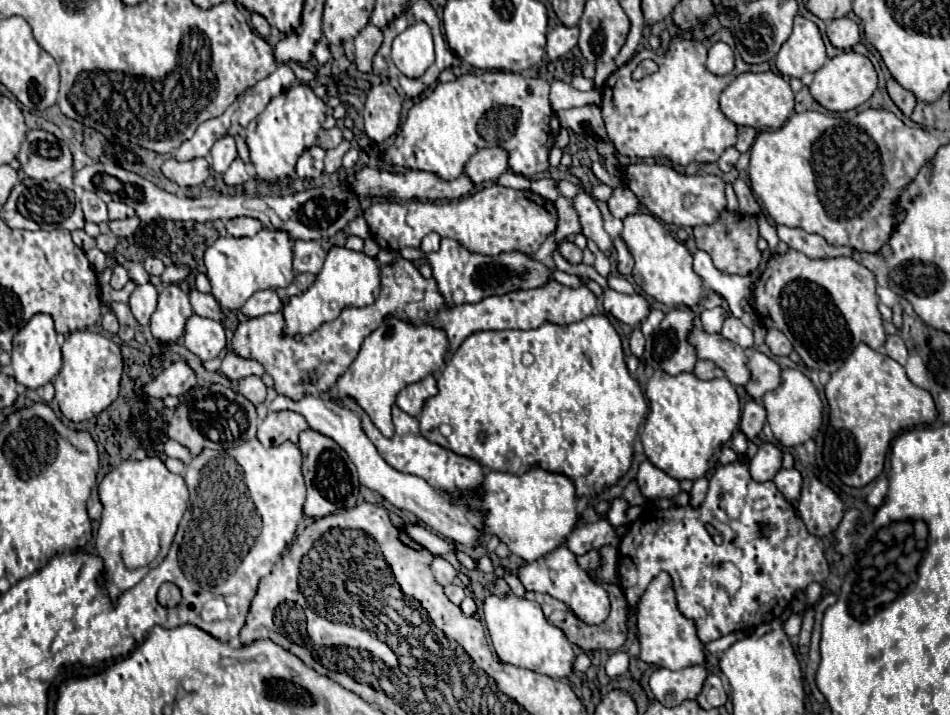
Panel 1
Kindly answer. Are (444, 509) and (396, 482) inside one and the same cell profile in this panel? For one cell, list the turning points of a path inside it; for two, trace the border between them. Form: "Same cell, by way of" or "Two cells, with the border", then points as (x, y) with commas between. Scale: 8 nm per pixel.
Same cell, by way of (421, 494)

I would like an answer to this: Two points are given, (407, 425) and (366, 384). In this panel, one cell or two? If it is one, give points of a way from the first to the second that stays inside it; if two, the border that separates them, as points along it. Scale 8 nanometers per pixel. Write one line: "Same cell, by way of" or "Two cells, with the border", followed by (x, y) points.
Two cells, with the border (392, 438), (395, 432), (395, 426), (392, 420), (392, 408), (396, 405)

